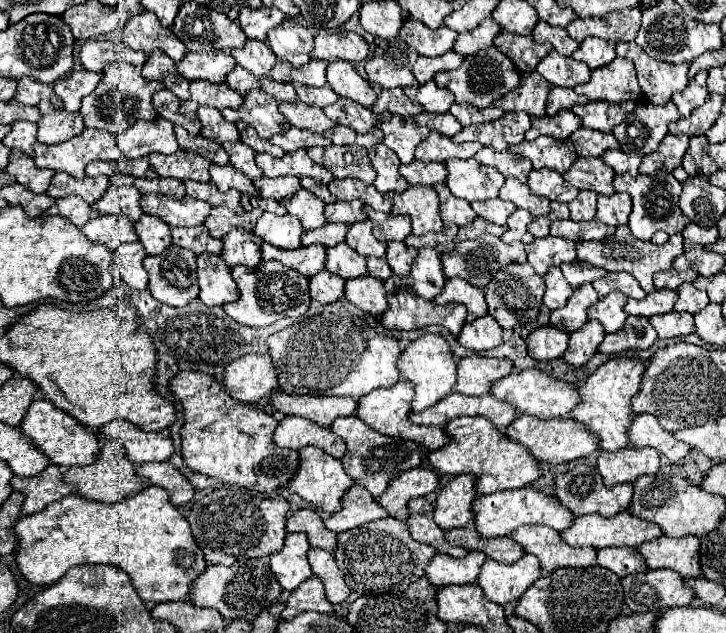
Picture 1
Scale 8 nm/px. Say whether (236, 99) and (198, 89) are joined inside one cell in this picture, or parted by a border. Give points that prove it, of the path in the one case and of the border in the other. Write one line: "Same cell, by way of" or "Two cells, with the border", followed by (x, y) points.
Same cell, by way of (221, 100)

